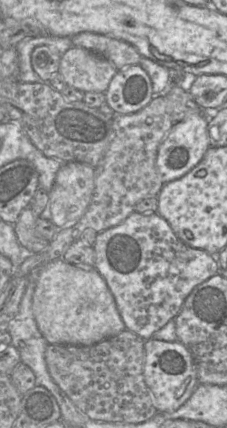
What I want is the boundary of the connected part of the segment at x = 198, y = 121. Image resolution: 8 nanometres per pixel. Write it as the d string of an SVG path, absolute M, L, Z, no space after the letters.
M203 110L188 115L173 124L159 145L156 169L164 184L188 173L210 148L208 117Z

